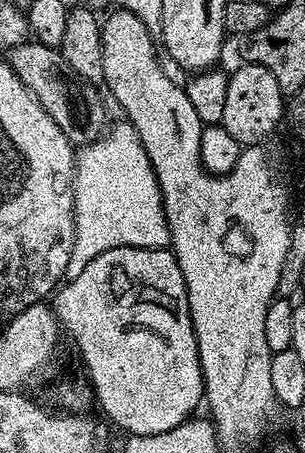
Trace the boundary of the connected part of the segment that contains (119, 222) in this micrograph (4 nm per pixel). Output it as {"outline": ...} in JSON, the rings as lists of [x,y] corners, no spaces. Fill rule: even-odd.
{"outline":[[[122,124],[116,129],[108,128],[102,137],[98,137],[90,145],[82,146],[75,158],[75,238],[73,251],[69,255],[68,278],[81,275],[81,271],[85,271],[85,267],[89,267],[89,263],[97,259],[97,255],[113,247],[166,249],[170,246],[171,232],[163,210],[163,196],[149,163],[149,155],[139,142],[137,131],[130,124]]]}

